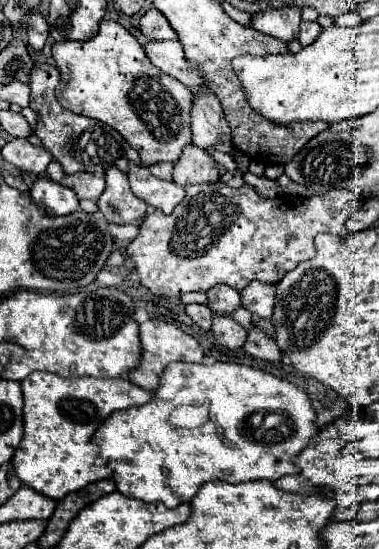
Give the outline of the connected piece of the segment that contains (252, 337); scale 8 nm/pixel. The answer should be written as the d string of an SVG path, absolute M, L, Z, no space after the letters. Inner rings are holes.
M250 328L244 350L246 354L260 360L268 360L268 362L278 362L282 358L282 352L278 350L278 346L274 346L274 340L258 328Z

